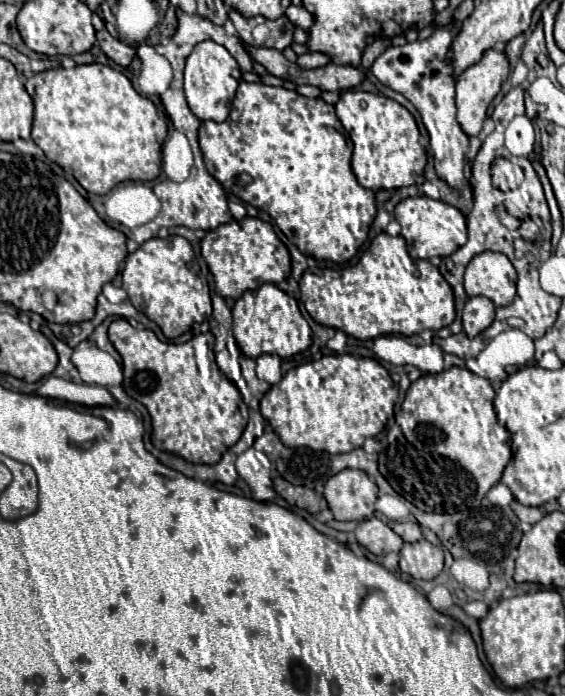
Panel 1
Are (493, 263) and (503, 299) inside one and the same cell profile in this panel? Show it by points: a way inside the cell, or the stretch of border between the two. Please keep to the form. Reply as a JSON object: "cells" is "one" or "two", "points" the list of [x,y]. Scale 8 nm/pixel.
{"cells":"one","points":[[506,298]]}

